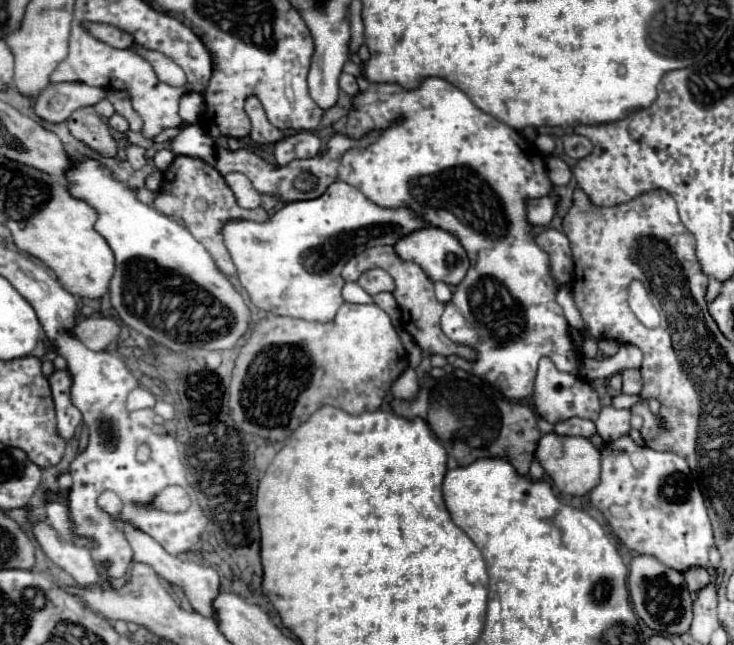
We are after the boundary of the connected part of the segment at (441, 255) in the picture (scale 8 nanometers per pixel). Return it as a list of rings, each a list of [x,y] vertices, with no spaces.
[[[440,227],[418,229],[418,233],[410,233],[410,237],[402,237],[402,241],[394,245],[394,249],[398,249],[398,257],[406,257],[406,261],[414,261],[422,265],[422,269],[426,269],[426,275],[432,281],[444,281],[448,285],[458,285],[464,279],[466,271],[470,269],[470,259],[462,243]]]

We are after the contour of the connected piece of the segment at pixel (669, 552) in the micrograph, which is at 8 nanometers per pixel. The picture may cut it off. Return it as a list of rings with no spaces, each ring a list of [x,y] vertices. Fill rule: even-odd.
[[[622,435],[602,449],[600,485],[590,493],[590,503],[602,511],[616,537],[630,551],[652,555],[680,573],[690,567],[708,567],[708,549],[714,545],[712,525],[684,457],[642,447],[630,435]]]

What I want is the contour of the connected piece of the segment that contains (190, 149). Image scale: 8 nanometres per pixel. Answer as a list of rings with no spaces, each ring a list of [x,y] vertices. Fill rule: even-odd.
[[[184,125],[180,133],[172,139],[170,149],[176,155],[198,157],[210,165],[216,163],[216,149],[212,137],[208,137],[200,125]]]

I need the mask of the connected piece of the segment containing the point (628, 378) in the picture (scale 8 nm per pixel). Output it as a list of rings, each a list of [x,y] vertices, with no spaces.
[[[626,369],[622,373],[622,379],[624,379],[624,387],[622,387],[622,393],[626,395],[638,395],[642,391],[642,375],[640,375],[640,369]]]

